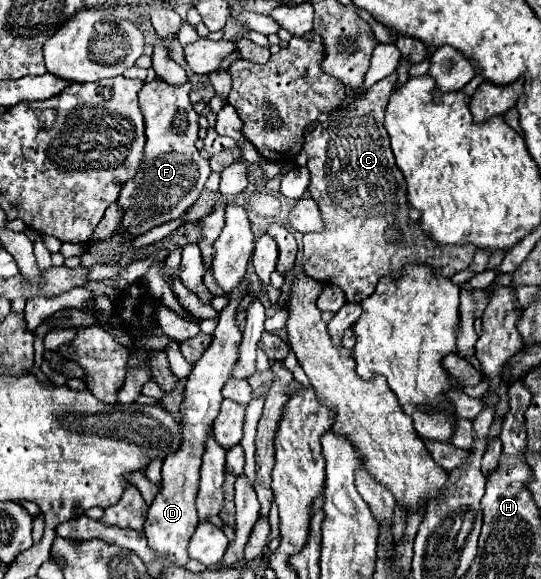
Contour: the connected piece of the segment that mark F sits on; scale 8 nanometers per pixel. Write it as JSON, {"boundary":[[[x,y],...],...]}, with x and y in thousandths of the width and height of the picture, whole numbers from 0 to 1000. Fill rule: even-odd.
{"boundary":[[[279,138],[257,155],[257,183],[268,200],[268,273],[257,297],[224,325],[220,352],[227,352],[227,404],[268,404],[335,370],[368,342],[383,304],[386,276],[360,256],[368,228],[368,197],[357,190],[349,162],[357,145],[316,149],[305,138]]]}

